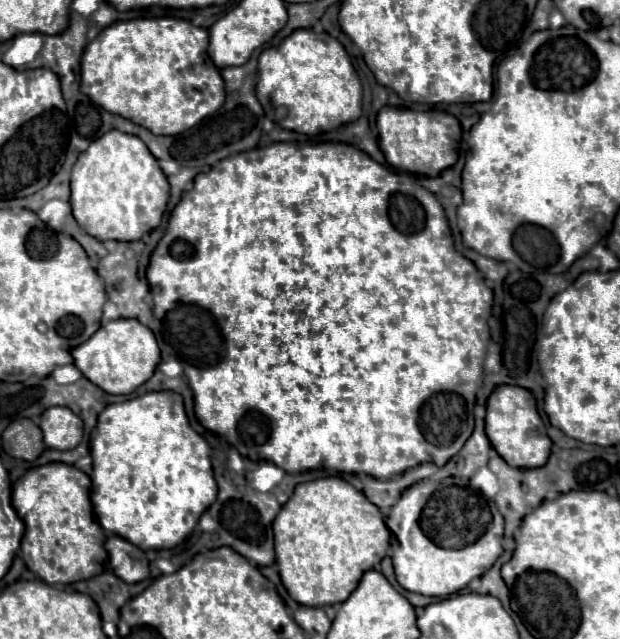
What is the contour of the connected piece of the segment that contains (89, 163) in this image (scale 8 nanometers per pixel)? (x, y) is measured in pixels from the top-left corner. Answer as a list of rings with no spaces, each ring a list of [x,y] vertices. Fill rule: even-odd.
[[[110,130],[102,138],[91,141],[88,150],[84,150],[78,156],[78,162],[72,168],[72,214],[78,220],[78,224],[100,242],[104,240],[120,240],[120,242],[132,242],[140,240],[146,232],[154,230],[162,222],[162,214],[166,210],[170,196],[170,184],[164,176],[164,172],[158,166],[158,160],[150,154],[146,144],[132,134]]]

